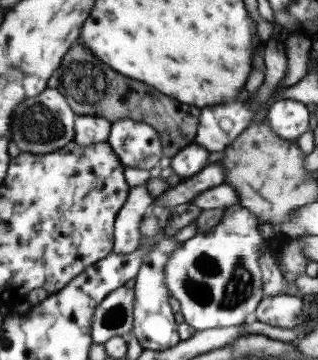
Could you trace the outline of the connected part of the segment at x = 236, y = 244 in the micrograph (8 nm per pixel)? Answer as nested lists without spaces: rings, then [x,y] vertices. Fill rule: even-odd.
[[[239,207],[211,231],[199,232],[171,253],[165,266],[167,289],[179,301],[188,325],[202,331],[252,320],[265,297],[260,257],[267,241],[257,229],[264,222],[246,207]]]

